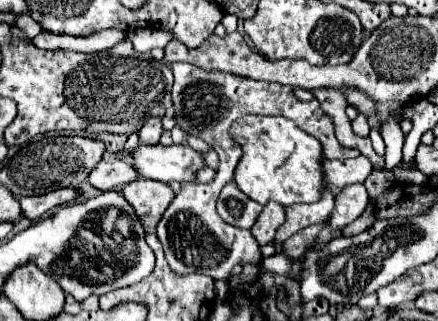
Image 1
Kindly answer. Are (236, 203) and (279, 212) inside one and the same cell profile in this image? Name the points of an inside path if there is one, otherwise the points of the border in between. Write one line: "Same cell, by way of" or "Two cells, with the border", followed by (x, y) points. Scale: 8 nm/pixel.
Two cells, with the border (251, 230), (253, 228), (253, 225), (257, 222), (257, 219), (259, 218), (259, 215), (261, 214), (261, 211), (263, 210), (264, 206)

